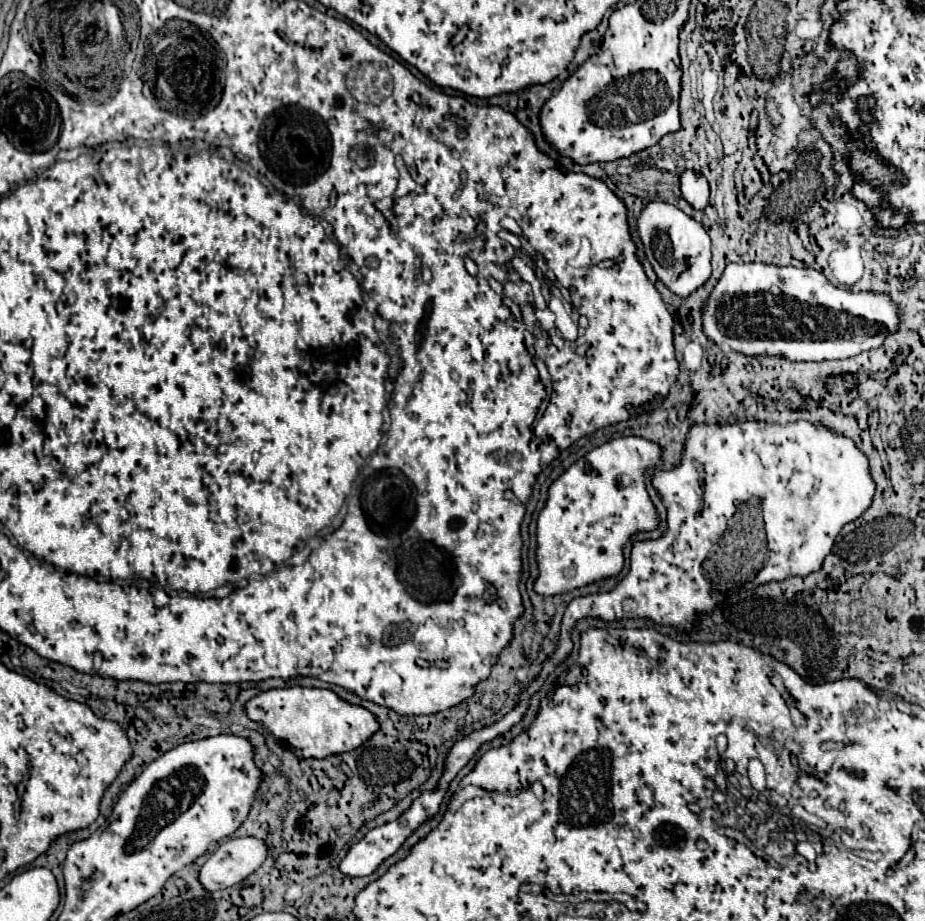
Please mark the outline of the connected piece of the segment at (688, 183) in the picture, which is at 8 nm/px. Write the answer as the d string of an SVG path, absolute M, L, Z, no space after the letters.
M686 169L680 175L680 189L682 189L682 197L694 209L704 209L708 205L708 181L702 173Z

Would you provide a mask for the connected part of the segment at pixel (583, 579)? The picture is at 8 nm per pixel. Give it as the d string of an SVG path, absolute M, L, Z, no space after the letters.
M618 437L612 439L592 451L588 451L582 459L572 463L550 487L548 501L538 515L536 523L536 559L538 559L538 579L534 581L534 591L538 595L550 597L558 593L572 591L576 587L584 587L596 579L612 577L620 573L624 565L622 547L630 535L636 531L652 531L658 523L656 509L648 497L644 485L644 471L650 465L660 463L660 447L642 437Z

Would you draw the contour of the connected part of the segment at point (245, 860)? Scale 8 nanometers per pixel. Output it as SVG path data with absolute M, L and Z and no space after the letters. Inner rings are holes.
M254 837L222 843L202 865L200 883L206 891L220 891L244 881L266 859L266 845Z

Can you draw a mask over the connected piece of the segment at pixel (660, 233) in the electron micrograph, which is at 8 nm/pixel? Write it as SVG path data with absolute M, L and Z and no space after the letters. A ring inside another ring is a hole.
M650 201L636 219L636 231L644 245L646 259L656 271L658 279L676 295L686 297L696 291L712 273L710 267L710 237L704 227L676 205L664 201Z

